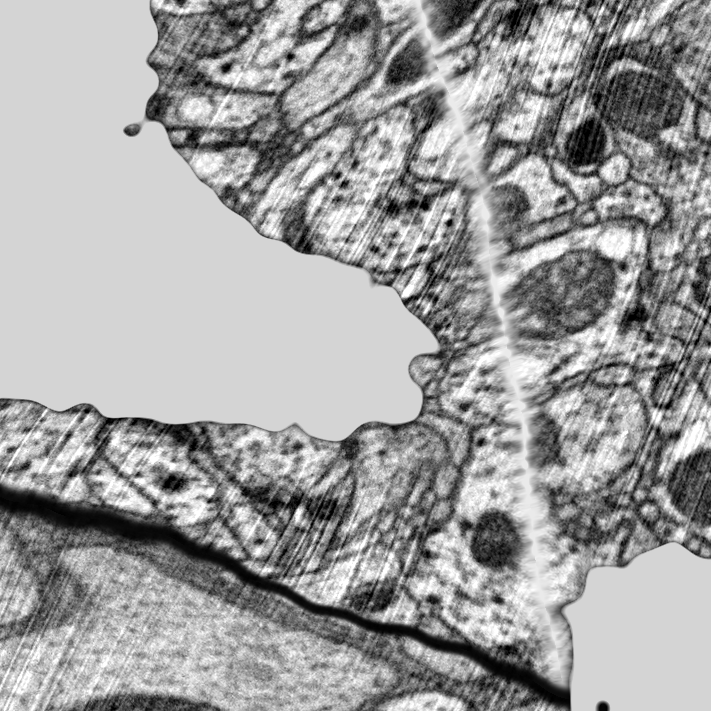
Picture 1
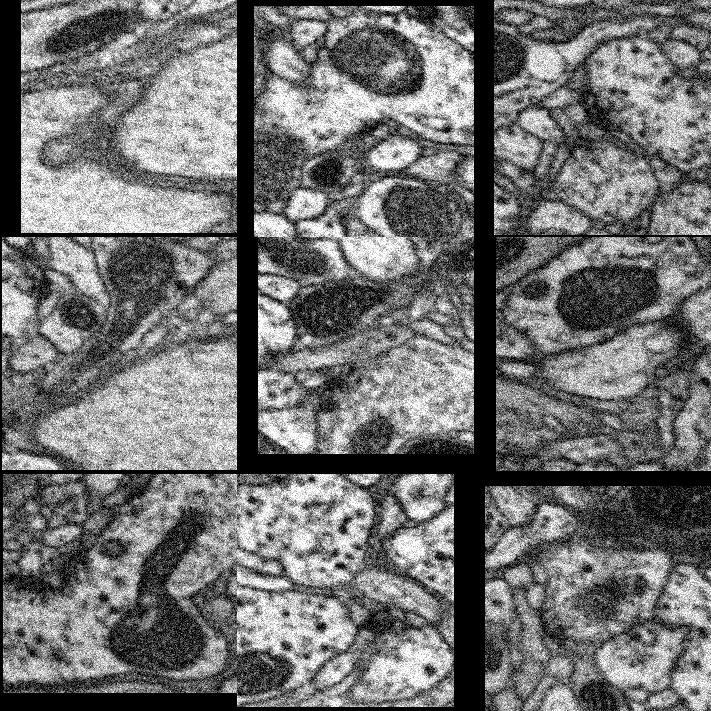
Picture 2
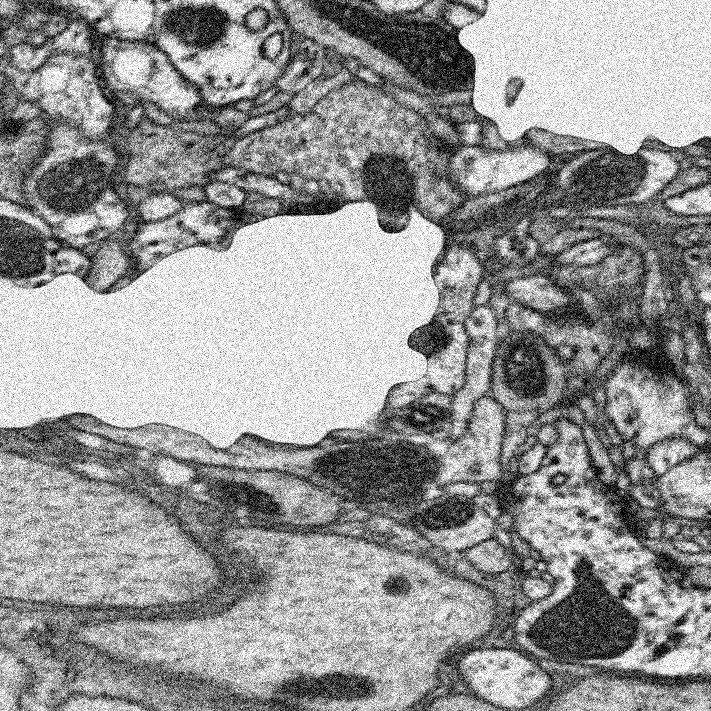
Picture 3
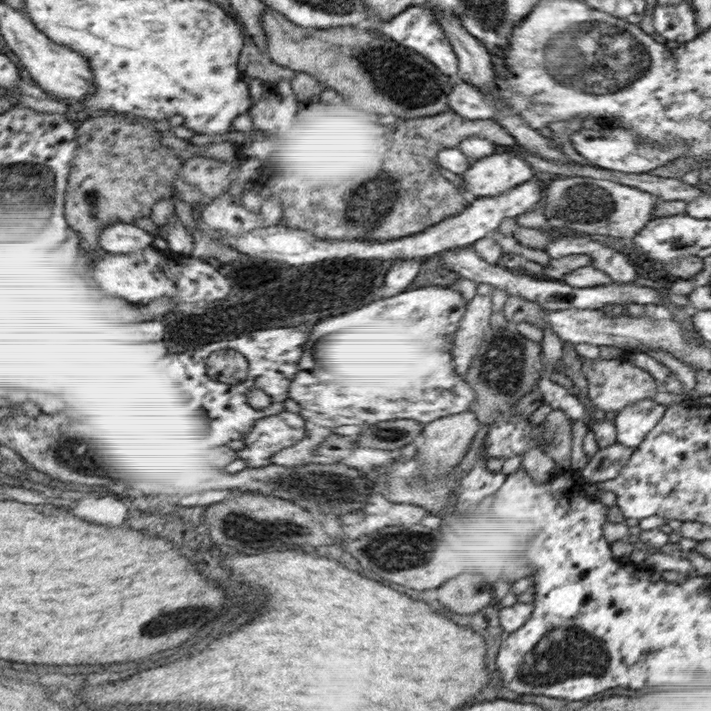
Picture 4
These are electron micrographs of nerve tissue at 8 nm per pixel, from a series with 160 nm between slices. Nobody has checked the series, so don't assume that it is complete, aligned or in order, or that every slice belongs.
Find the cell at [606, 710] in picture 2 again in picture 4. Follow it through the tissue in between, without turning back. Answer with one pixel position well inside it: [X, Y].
[389, 435]

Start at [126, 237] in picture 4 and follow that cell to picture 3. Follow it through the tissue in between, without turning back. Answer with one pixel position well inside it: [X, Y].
[157, 206]

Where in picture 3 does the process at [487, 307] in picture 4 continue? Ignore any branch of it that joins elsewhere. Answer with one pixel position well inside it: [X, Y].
[481, 328]

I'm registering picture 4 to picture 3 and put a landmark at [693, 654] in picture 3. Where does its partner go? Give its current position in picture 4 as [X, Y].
[660, 666]

